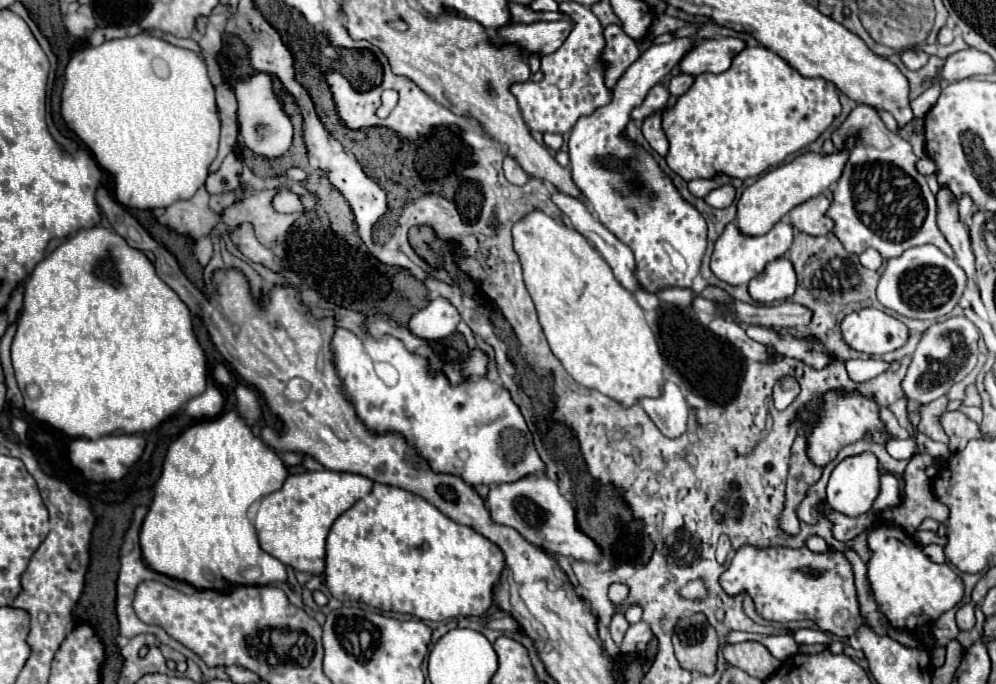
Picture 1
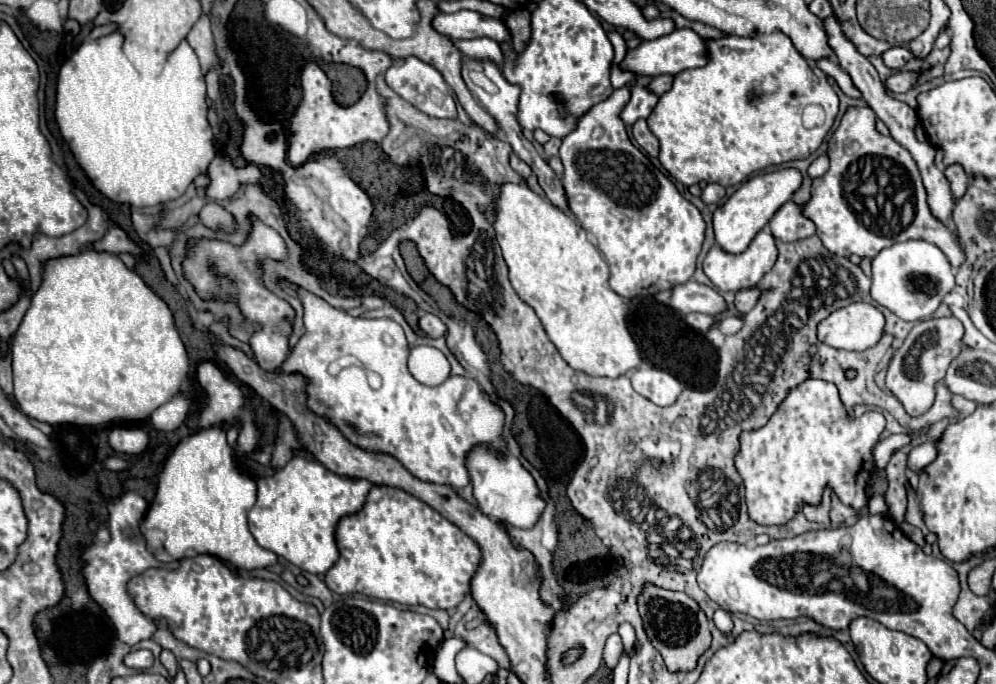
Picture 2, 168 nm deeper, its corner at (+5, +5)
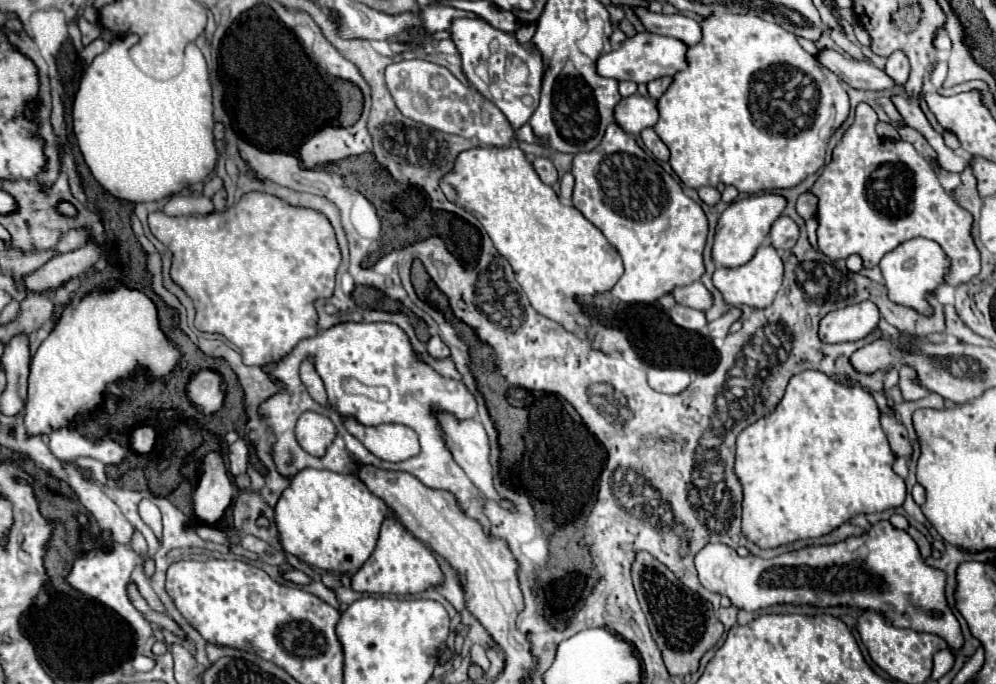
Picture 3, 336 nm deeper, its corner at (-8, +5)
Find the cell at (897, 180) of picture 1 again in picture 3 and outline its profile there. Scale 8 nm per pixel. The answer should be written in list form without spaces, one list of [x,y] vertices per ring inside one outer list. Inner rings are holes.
[[[868,104],[856,106],[854,124],[844,132],[842,140],[832,150],[830,164],[822,170],[810,192],[818,198],[818,246],[830,258],[848,258],[850,254],[858,254],[864,262],[864,268],[874,268],[884,258],[884,254],[892,252],[896,246],[904,244],[912,238],[928,238],[942,246],[946,258],[950,260],[950,268],[944,274],[944,282],[948,286],[960,286],[970,282],[980,272],[980,254],[970,236],[972,214],[956,204],[956,200],[944,192],[932,164],[916,152],[916,148],[908,142],[884,142],[876,134],[878,116]]]

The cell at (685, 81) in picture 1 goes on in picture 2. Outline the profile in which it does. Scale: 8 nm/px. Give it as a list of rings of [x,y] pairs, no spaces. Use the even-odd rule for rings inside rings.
[[[663,74],[663,76],[655,76],[653,80],[651,80],[651,84],[649,84],[649,90],[653,90],[655,94],[665,94],[669,88],[673,86],[673,76],[669,76],[669,74]]]

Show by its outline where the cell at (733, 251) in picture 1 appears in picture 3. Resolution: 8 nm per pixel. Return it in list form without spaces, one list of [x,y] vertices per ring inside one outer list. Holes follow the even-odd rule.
[[[764,244],[758,248],[756,256],[744,266],[732,268],[732,270],[716,268],[714,286],[720,290],[720,294],[724,296],[724,302],[730,306],[736,306],[736,308],[738,306],[750,306],[750,308],[764,310],[774,302],[776,292],[782,286],[782,272],[784,272],[784,266],[782,266],[778,252],[770,244]]]

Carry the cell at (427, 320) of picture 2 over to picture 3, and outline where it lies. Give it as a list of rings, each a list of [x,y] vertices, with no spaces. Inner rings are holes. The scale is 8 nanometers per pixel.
[[[432,336],[432,338],[428,340],[428,344],[426,344],[426,352],[428,352],[434,360],[444,360],[444,358],[450,356],[448,346],[446,346],[438,336]]]

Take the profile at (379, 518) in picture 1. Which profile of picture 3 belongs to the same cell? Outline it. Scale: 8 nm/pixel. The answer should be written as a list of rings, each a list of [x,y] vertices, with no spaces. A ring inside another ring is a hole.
[[[386,518],[376,550],[372,552],[370,560],[354,574],[352,588],[356,592],[368,594],[416,594],[440,584],[440,580],[442,570],[430,550],[420,540],[414,540],[414,536],[410,536],[410,532],[406,532],[396,518]]]

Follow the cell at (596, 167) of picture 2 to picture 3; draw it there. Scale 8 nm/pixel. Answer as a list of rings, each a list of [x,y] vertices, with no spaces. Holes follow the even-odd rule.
[[[610,124],[594,152],[582,152],[574,156],[572,174],[576,178],[572,196],[574,208],[586,220],[590,220],[624,258],[624,274],[610,292],[602,294],[604,298],[652,304],[660,296],[672,292],[672,288],[700,280],[700,276],[704,274],[702,250],[708,236],[708,220],[702,208],[692,198],[688,198],[682,192],[680,182],[664,172],[662,166],[652,160],[618,124]]]

